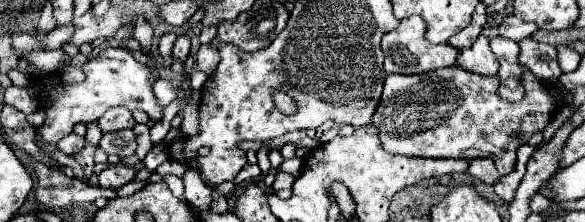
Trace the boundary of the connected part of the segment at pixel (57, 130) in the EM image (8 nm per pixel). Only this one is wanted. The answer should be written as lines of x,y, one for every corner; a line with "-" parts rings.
105,48
87,64
83,64
85,80
81,86
65,84
61,74
57,72
35,72
31,78
31,86
39,92
39,98
49,100
49,106
41,108
45,112
45,122
35,130
35,144
43,154
49,154
43,144
57,146
57,142
73,132
77,122
95,122
107,108
125,106
127,110
143,110
149,114
153,122
161,122
163,108
155,100
151,70
145,64
139,64
127,48

